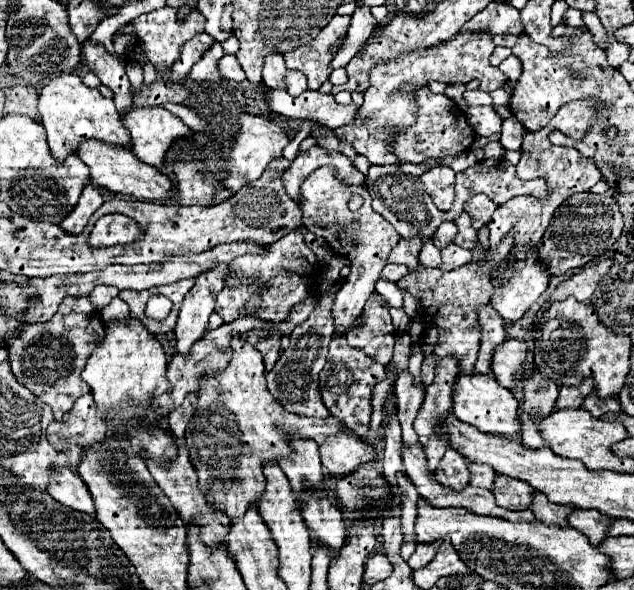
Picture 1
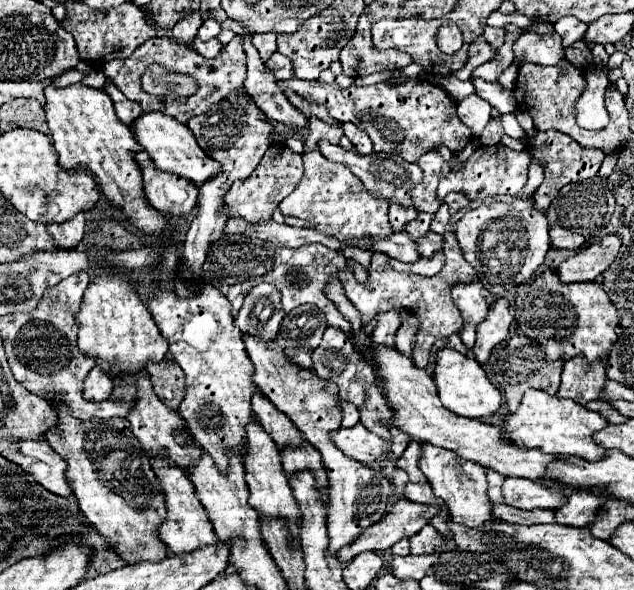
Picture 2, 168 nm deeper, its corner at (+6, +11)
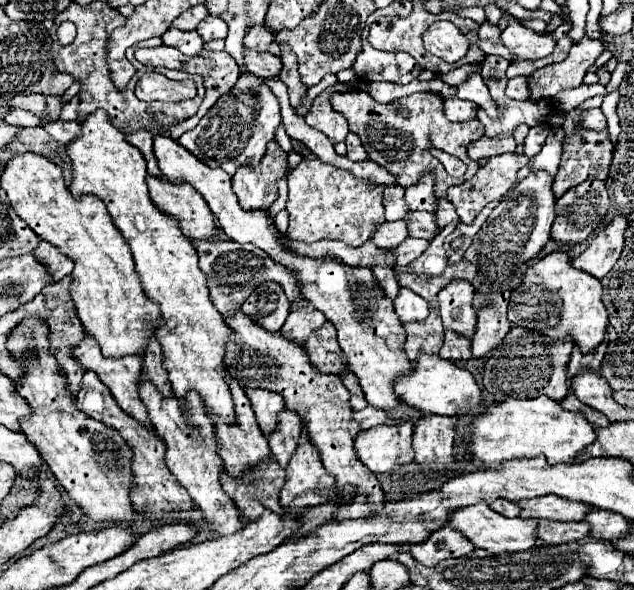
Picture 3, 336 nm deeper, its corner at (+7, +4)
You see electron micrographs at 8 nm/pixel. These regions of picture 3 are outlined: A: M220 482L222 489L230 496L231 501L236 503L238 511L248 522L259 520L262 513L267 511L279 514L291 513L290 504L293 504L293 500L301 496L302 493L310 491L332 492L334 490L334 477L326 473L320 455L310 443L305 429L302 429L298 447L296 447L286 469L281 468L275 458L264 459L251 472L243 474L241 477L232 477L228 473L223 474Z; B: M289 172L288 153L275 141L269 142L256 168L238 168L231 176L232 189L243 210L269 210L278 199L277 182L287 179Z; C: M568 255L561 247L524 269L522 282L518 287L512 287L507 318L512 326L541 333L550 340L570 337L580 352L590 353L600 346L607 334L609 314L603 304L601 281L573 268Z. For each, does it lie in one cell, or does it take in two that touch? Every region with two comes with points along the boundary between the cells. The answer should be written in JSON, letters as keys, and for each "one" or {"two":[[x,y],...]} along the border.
{"A":{"two":[[285,469],[284,480],[278,492],[278,501],[284,512]]},"B":"one","C":"one"}

